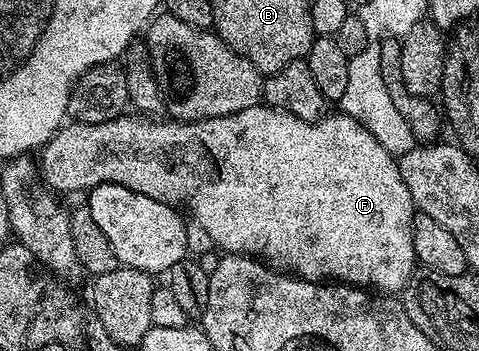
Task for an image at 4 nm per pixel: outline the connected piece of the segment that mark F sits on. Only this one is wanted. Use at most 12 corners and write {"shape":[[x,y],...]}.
{"shape":[[340,111],[65,123],[61,195],[189,208],[225,253],[400,294],[398,158]]}

